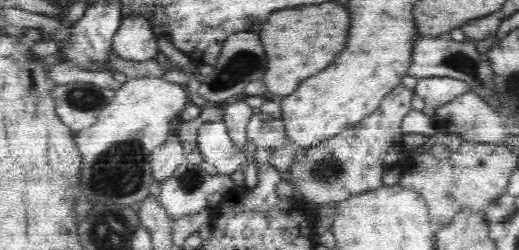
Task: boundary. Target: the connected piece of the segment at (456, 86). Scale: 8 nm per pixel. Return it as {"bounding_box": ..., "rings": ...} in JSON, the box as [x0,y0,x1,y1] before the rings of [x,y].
{"bounding_box":[414,76,471,117],"rings":[[[433,76],[417,80],[414,92],[425,103],[423,113],[431,117],[435,110],[461,94],[471,90],[470,86],[459,79]]]}

